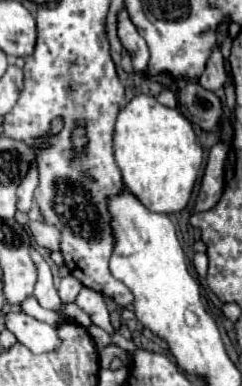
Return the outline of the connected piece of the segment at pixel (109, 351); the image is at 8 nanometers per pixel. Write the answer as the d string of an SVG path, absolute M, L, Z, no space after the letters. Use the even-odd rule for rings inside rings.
M106 346L102 352L100 352L100 368L108 368L110 360L114 356L120 356L120 358L128 358L126 352L122 352L118 346Z

